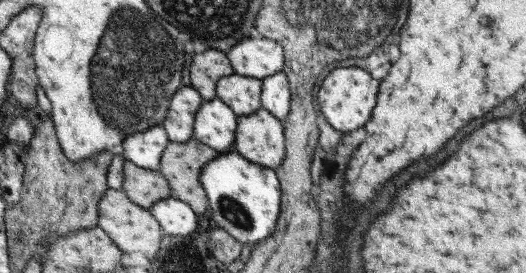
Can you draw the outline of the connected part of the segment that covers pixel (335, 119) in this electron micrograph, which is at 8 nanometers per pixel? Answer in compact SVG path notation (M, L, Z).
M359 65L353 66L353 68L351 66L337 67L331 70L321 82L317 92L317 102L319 102L321 112L325 115L327 122L333 128L342 133L349 133L351 130L363 128L369 122L380 88L380 80L371 77L369 69L365 72L359 68Z

